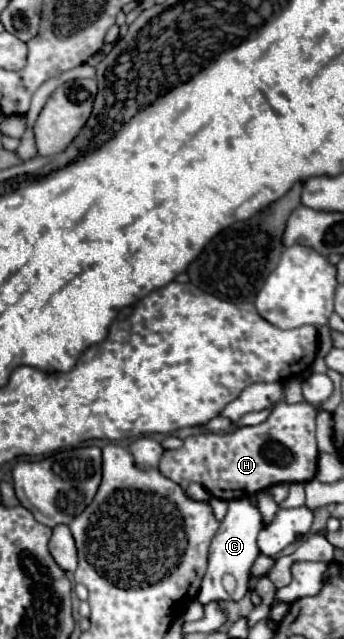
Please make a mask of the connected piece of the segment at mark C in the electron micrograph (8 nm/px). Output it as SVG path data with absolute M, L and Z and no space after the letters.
M250 499L228 501L228 513L220 521L220 529L216 531L212 545L210 545L208 571L202 579L202 587L196 597L199 603L205 605L210 602L210 599L238 601L248 593L248 571L260 553L256 545L256 537L262 527L264 527L264 519L258 507L250 503Z

